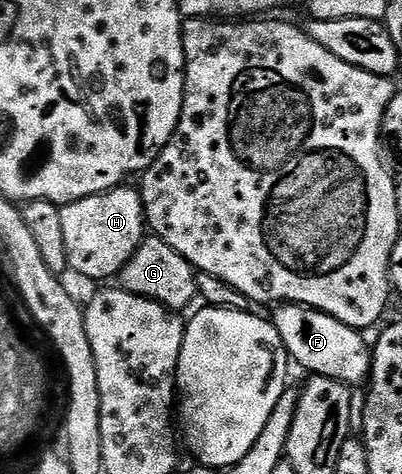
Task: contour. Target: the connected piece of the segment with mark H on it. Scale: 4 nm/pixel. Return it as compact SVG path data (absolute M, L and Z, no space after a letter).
M123 184L115 188L115 190L109 190L108 192L100 192L96 196L88 196L84 200L76 200L75 202L69 202L68 205L61 207L60 209L60 221L64 227L64 245L68 252L68 267L71 271L75 270L82 278L110 278L113 276L121 275L122 269L128 264L128 260L132 260L132 256L136 252L136 248L140 248L144 235L147 233L148 227L146 224L146 213L142 207L142 196L137 189L134 190L130 187L130 184Z

